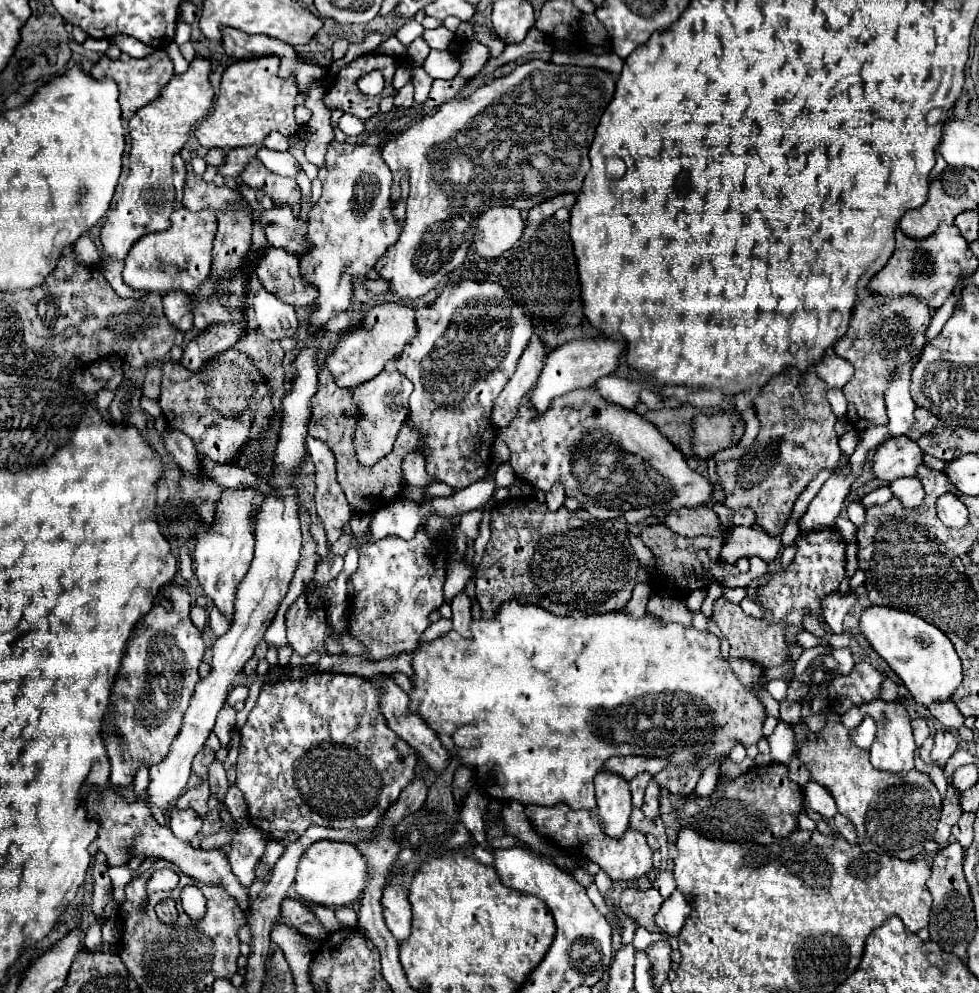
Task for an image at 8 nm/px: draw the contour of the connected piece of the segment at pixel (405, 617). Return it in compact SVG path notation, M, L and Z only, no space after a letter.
M425 524L419 526L411 540L387 536L361 548L359 568L351 574L355 588L351 636L365 646L365 658L369 662L413 652L419 646L421 634L431 624L429 614L443 604L447 550L449 546L443 540L427 536Z

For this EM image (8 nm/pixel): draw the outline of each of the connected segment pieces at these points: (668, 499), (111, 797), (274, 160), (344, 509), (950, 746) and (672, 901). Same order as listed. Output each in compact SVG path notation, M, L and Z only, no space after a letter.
M595 386L587 390L573 390L563 398L555 398L555 402L549 404L547 414L535 414L527 402L521 402L517 416L509 428L499 430L499 436L509 446L509 464L513 466L515 476L527 480L535 488L541 488L543 492L549 492L557 482L563 484L565 494L575 498L583 510L599 520L623 516L629 524L635 524L655 514L667 514L675 508L697 508L707 504L711 496L709 480L695 474L685 456L649 420L605 402Z
M107 788L101 794L99 792L91 794L91 798L87 798L87 808L91 810L91 814L99 816L101 830L99 830L99 836L97 836L95 842L97 842L97 850L107 854L109 866L123 866L123 864L127 864L127 858L129 858L127 846L133 846L135 848L133 856L137 856L137 854L143 854L147 858L157 856L157 858L175 862L181 868L183 874L191 876L197 882L223 886L231 894L231 898L235 898L237 906L243 908L245 914L249 912L249 890L243 888L239 884L239 880L235 878L235 874L231 872L227 856L221 850L193 850L189 842L183 842L183 840L175 838L167 826L163 828L163 826L159 826L155 822L155 818L151 816L151 812L147 808L145 796L135 800L135 802L131 802L131 804L127 804L127 802L123 802L117 796L117 792L113 788Z
M261 148L257 152L257 158L275 174L287 176L287 178L297 178L301 166L299 162L289 154L289 152L273 152L267 148Z
M327 448L325 458L313 458L315 462L315 504L317 514L325 526L327 538L331 542L339 540L343 534L343 526L353 518L353 510L343 494L343 488L339 486L335 478L335 458L333 452Z
M937 732L935 734L935 746L931 750L931 760L933 764L937 764L939 768L945 768L947 760L955 754L955 750L959 748L959 738L953 732Z
M675 890L673 896L663 902L661 912L655 916L655 922L661 928L661 932L665 934L665 940L679 934L689 912L691 912L691 906L687 904L687 898L679 890Z

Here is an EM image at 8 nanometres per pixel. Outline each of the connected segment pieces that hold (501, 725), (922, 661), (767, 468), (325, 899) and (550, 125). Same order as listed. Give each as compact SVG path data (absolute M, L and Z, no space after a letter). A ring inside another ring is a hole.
M517 600L505 602L503 608L499 608L499 614L495 614L493 620L473 620L471 622L471 640L459 636L455 630L449 634L435 638L431 642L421 644L413 652L413 690L409 694L411 698L411 712L425 718L427 726L435 730L437 738L443 742L443 748L447 750L449 758L459 756L461 766L469 766L477 770L477 784L479 788L493 800L517 800L523 806L537 804L537 806L555 806L559 802L567 804L573 810L593 809L596 804L595 792L593 792L593 778L601 770L603 762L611 756L657 756L657 758L669 758L671 764L679 766L693 760L717 760L729 756L731 748L741 742L745 746L757 744L763 736L763 720L765 720L765 708L757 700L753 692L749 692L733 674L729 662L721 658L719 650L719 638L715 634L703 634L695 628L685 628L681 624L667 624L661 626L661 622L653 616L643 616L639 620L633 620L621 612L609 612L601 616L587 616L587 618L563 618L555 616L535 604L521 606Z
M871 606L859 616L859 630L871 644L871 648L903 680L905 688L917 704L929 706L939 700L949 700L951 694L961 686L961 660L951 640L939 628L927 624L925 620L907 612Z
M787 368L773 376L755 398L759 432L755 442L739 456L717 464L719 484L725 492L725 506L731 510L751 508L755 522L769 534L779 536L791 518L795 500L807 484L831 462L839 462L841 448L835 436L835 414L825 398L827 386L815 374L815 368L799 372ZM779 414L779 422L777 422Z
M319 840L307 848L297 866L295 890L297 894L311 904L321 906L349 906L359 900L367 882L367 862L361 852L347 842Z
M531 60L517 66L507 76L481 86L465 100L449 100L433 114L421 118L405 132L391 138L383 146L383 160L391 168L395 182L399 182L405 172L409 174L411 194L407 198L405 226L397 244L389 246L383 258L375 264L379 278L389 284L389 294L403 304L411 304L433 290L445 274L453 272L465 260L467 248L477 230L477 218L485 210L503 204L511 204L519 210L531 210L533 206L559 194L579 194L585 174L589 172L587 152L599 118L611 102L613 92L615 82L605 70L557 66L551 62ZM435 224L437 242L423 242L423 236L431 232Z

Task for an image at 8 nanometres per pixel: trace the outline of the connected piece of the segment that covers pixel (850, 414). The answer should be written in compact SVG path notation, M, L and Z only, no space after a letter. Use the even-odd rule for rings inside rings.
M863 296L853 306L853 316L849 322L849 330L841 340L833 344L835 354L853 364L855 374L843 386L843 394L847 398L847 419L859 430L870 426L887 424L887 410L883 394L893 380L893 372L909 362L925 342L925 328L931 322L933 312L927 308L927 302L921 298L893 298L883 306L881 296ZM903 328L915 328L917 334L909 338Z

